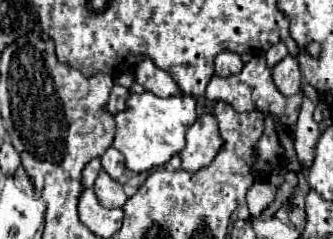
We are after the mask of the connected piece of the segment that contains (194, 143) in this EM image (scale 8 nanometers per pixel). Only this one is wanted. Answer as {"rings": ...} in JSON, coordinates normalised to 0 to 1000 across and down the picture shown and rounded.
{"rings":[[[601,481],[595,506],[559,556],[559,615],[547,623],[547,707],[583,724],[619,699],[667,623],[673,590],[661,573],[655,506],[643,481]]]}

